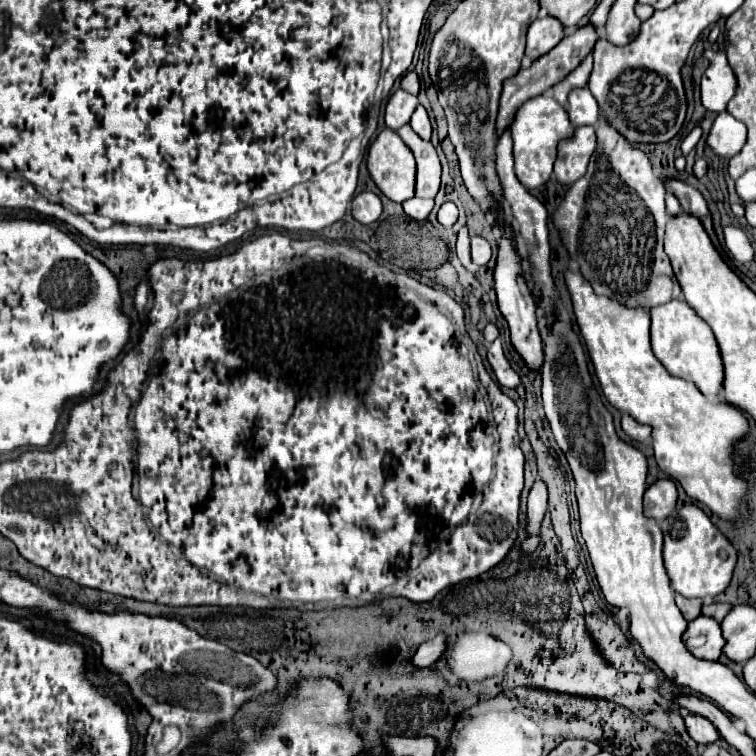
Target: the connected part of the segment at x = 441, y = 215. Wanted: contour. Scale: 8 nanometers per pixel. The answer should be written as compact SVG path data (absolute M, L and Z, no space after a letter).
M445 202L437 212L437 220L443 226L453 226L457 222L457 206L453 202Z

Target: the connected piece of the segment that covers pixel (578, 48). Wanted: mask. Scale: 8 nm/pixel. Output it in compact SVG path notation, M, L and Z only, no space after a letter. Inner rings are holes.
M585 24L585 26L581 26L579 30L575 30L573 34L565 36L565 38L561 40L561 44L557 44L549 54L537 58L537 60L531 64L531 68L519 70L517 76L505 80L505 82L503 82L501 100L499 100L497 122L495 122L495 134L497 134L497 138L511 126L513 116L515 116L515 112L519 110L519 106L521 106L525 100L529 100L529 98L533 98L533 96L539 96L539 94L547 92L553 84L557 84L559 80L563 80L563 76L567 76L567 72L571 72L571 70L573 70L591 50L593 50L595 40L597 40L597 32L595 32L589 24Z

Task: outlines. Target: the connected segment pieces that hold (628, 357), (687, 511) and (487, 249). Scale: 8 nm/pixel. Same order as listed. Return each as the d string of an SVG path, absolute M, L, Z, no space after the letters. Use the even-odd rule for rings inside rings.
M565 270L565 284L607 402L653 428L651 438L659 468L679 482L689 498L709 506L711 512L725 520L739 518L739 504L747 484L737 476L731 446L747 432L745 416L721 398L705 398L695 384L671 376L659 364L649 344L649 312L645 308L627 308L605 296L595 296L591 284L579 272Z
M683 506L679 512L663 520L661 524L665 544L663 558L673 592L685 598L715 598L729 584L735 568L735 550L731 542L713 526L709 516L697 506ZM669 548L669 550L667 550Z
M473 236L471 238L471 260L473 266L485 266L491 258L491 246L487 244L485 238L481 236Z

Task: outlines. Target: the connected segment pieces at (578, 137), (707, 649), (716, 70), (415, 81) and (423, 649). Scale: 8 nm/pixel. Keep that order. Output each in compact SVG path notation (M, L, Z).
M579 126L573 136L561 140L557 146L555 160L555 178L561 184L573 184L587 172L587 164L591 154L595 152L595 128Z
M699 616L693 622L689 622L683 642L695 658L719 660L725 638L721 636L719 622L715 622L713 618L707 618L707 616Z
M706 49L704 57L710 65L701 80L701 102L711 112L723 112L735 94L737 78L725 58L724 50Z
M407 72L401 78L401 88L407 90L409 94L415 94L417 96L417 92L419 92L419 78L417 78L417 74L415 72Z
M439 634L433 640L429 640L417 648L417 652L411 658L411 664L417 668L429 668L433 662L437 662L437 658L443 654L443 650L445 650L445 638L443 638L443 634Z

